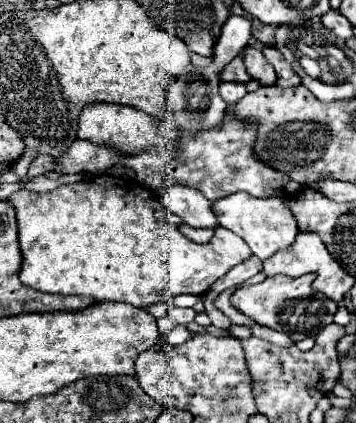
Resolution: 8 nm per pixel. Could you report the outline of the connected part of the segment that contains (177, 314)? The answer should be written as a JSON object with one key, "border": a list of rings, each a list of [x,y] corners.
{"border":[[[172,306],[170,308],[170,316],[174,318],[176,324],[188,324],[188,322],[194,320],[196,310],[194,308],[176,308],[176,306]]]}

